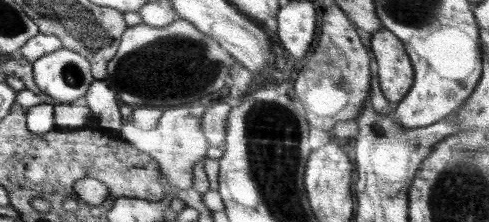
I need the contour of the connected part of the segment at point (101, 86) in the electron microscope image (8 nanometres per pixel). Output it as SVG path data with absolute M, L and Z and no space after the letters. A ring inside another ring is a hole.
M93 80L89 84L82 103L91 110L91 116L97 119L102 131L113 133L113 129L117 129L118 132L126 122L121 119L121 103L117 100L116 92L104 80Z

